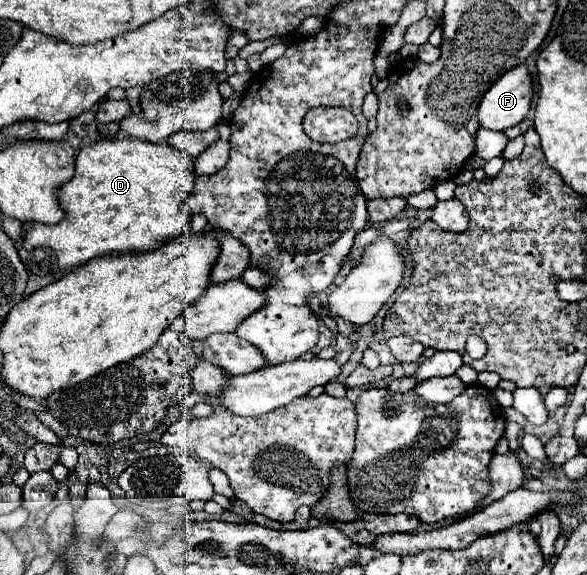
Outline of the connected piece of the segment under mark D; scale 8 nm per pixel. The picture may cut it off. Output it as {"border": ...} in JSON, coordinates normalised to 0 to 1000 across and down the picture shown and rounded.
{"border":[[[175,240],[155,254],[138,257],[128,282],[128,310],[114,317],[104,334],[104,358],[114,376],[94,393],[73,390],[43,390],[39,414],[29,421],[32,445],[46,466],[46,473],[77,480],[107,473],[118,463],[138,463],[148,452],[182,442],[182,438],[223,438],[223,435],[261,435],[274,421],[298,414],[322,400],[325,372],[315,365],[315,344],[329,334],[332,299],[329,282],[319,268],[308,268],[298,254],[288,250],[261,250],[247,243],[220,243],[220,240]]]}

